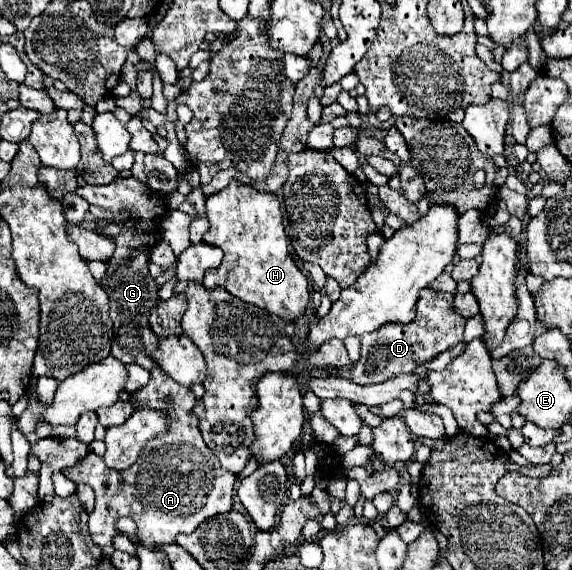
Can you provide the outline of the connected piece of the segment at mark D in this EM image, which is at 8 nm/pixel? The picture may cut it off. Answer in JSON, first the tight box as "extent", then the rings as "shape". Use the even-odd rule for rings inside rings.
{"extent":[350,288,464,384],"shape":[[[424,288],[418,298],[418,318],[412,324],[386,324],[376,332],[362,338],[362,356],[358,364],[352,366],[350,378],[356,384],[380,384],[400,374],[410,374],[420,364],[434,360],[438,354],[454,348],[464,336],[464,318],[452,310],[452,294],[432,292]]]}

